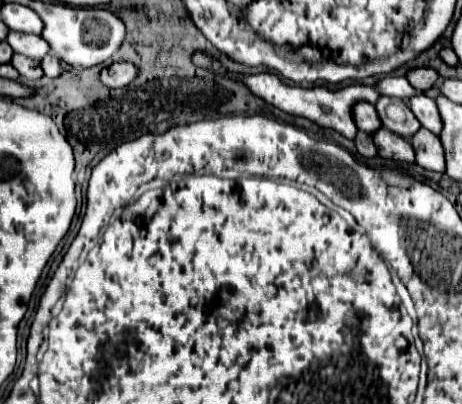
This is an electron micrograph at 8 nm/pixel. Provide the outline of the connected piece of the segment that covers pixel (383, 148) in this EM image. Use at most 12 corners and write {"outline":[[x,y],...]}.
{"outline":[[386,128],[372,134],[378,156],[414,162],[410,142]]}

